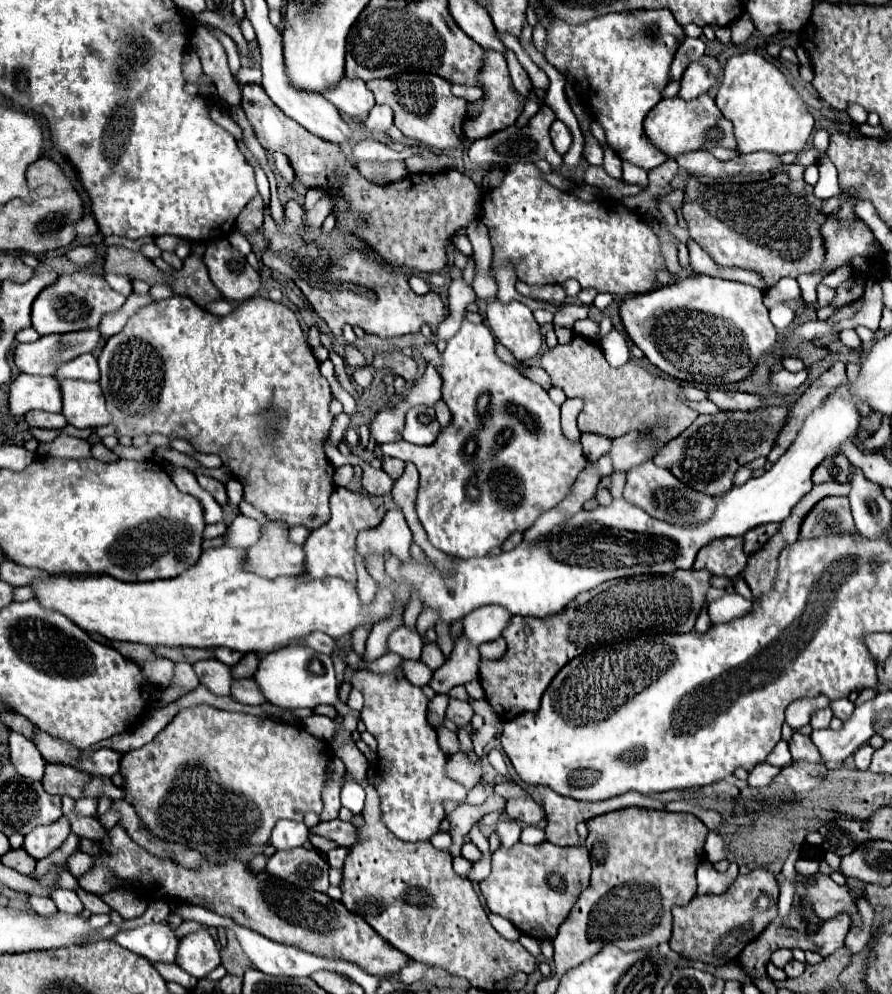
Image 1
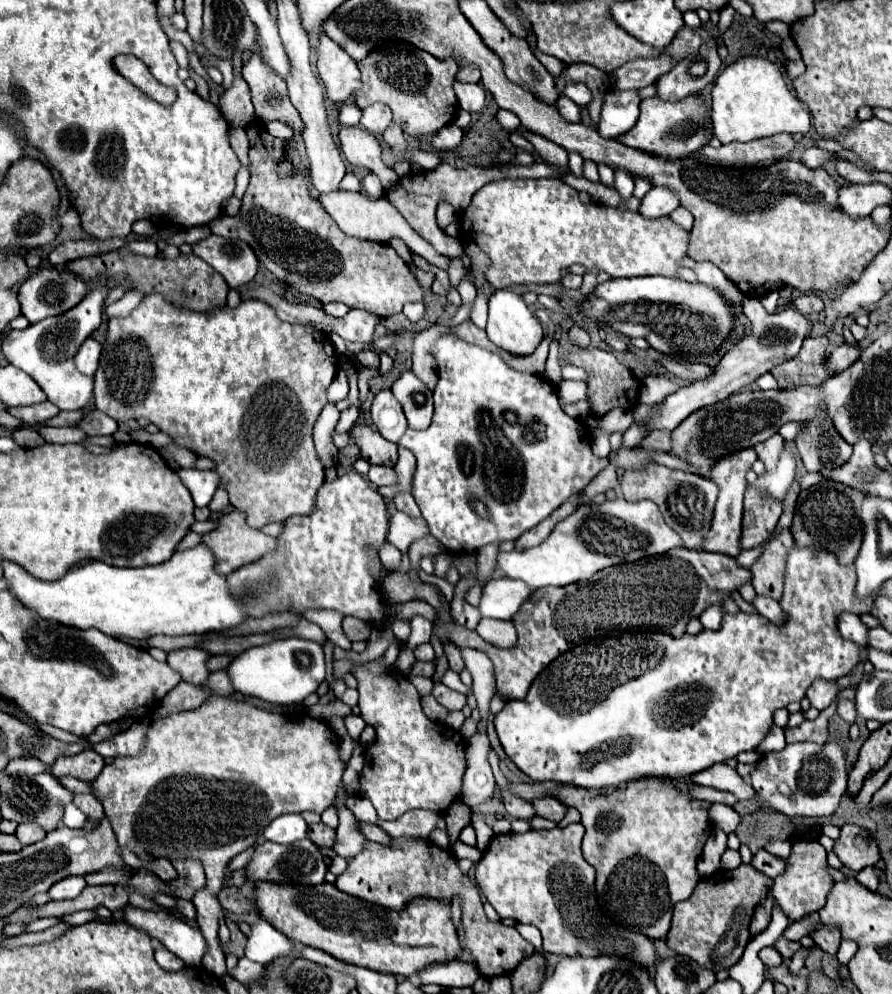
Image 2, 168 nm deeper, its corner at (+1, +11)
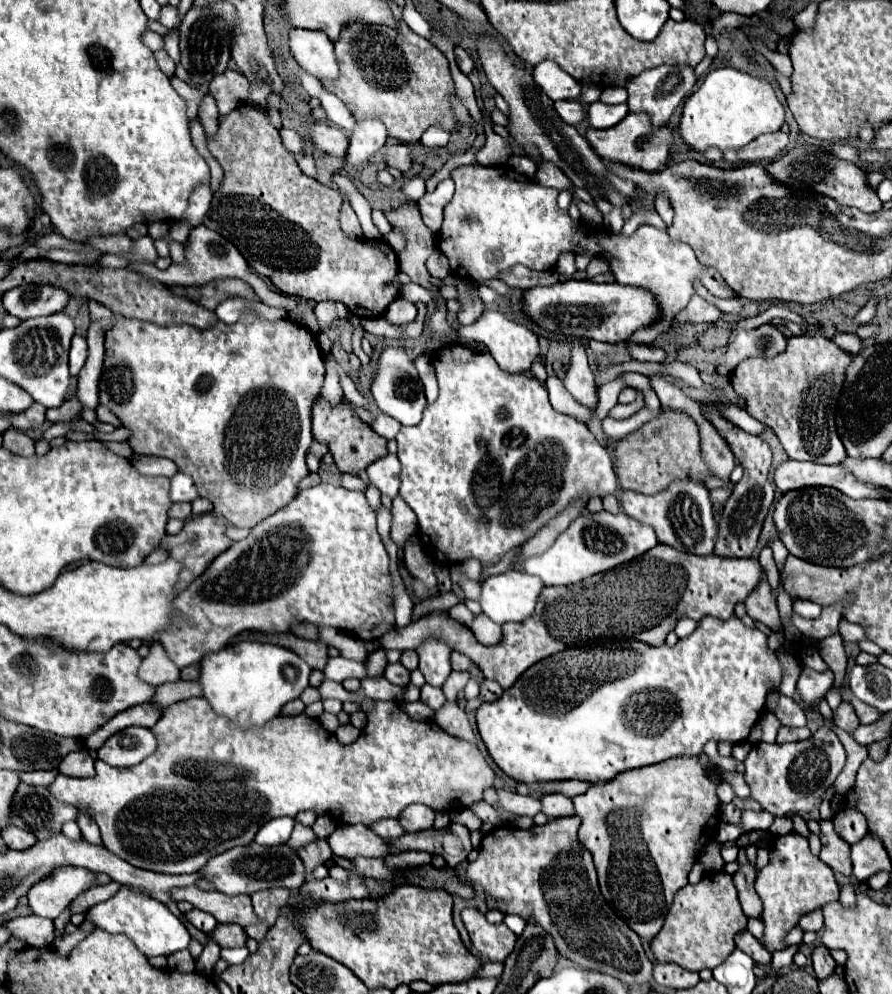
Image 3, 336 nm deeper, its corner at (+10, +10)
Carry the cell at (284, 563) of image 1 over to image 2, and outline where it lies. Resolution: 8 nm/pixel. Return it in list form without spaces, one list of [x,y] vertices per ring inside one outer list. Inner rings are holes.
[[[234,508],[232,512],[228,512],[226,516],[222,516],[220,526],[214,532],[204,534],[204,544],[208,544],[212,548],[212,552],[216,554],[216,572],[220,574],[230,574],[246,564],[252,564],[256,560],[260,560],[266,554],[272,554],[278,548],[278,540],[274,536],[268,536],[264,532],[260,532],[258,528],[252,528],[246,524],[246,514],[238,508]]]

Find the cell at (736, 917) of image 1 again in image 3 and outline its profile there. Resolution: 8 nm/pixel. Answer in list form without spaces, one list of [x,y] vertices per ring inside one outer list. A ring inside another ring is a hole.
[[[725,871],[707,873],[697,885],[685,885],[677,891],[663,929],[651,941],[651,951],[659,963],[677,963],[691,971],[715,969],[733,953],[733,937],[745,927],[747,917],[739,905],[733,877]]]

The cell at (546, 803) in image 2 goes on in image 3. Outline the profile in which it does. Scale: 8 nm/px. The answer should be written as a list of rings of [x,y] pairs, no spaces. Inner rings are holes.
[[[547,795],[541,799],[543,801],[543,813],[547,817],[569,817],[569,815],[575,815],[575,809],[573,809],[573,801],[569,797],[563,797],[563,795]]]

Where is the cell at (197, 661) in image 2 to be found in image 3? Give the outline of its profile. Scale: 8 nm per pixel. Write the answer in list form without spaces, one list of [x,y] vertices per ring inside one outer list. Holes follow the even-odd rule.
[[[149,643],[149,655],[143,657],[139,665],[139,679],[149,685],[179,681],[179,669],[171,663],[161,643]]]

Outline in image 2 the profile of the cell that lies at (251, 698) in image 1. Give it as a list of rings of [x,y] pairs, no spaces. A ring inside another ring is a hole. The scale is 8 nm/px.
[[[226,670],[214,672],[204,686],[206,686],[212,694],[216,694],[216,696],[230,696],[230,694],[234,692],[232,682],[230,682],[230,676],[228,676]]]

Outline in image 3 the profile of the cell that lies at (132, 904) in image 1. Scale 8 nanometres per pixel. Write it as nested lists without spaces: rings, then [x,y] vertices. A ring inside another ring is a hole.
[[[83,923],[81,927],[79,927],[79,931],[77,933],[73,933],[73,935],[65,935],[65,937],[57,937],[53,943],[51,943],[51,947],[55,949],[55,953],[59,953],[61,957],[67,957],[67,953],[87,935],[87,933],[91,933],[93,931],[93,925],[89,925],[89,923]]]

